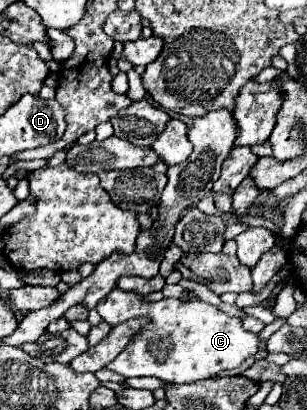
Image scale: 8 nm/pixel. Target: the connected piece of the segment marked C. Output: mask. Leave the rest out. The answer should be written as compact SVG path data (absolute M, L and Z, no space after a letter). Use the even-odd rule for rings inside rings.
M116 287L110 291L106 299L96 305L100 317L112 327L132 319L132 317L150 317L150 323L140 327L138 333L130 337L128 347L108 365L112 371L124 377L144 377L152 375L164 379L168 383L194 383L202 379L210 379L212 375L224 369L240 367L248 357L258 353L258 335L244 331L242 321L238 317L230 317L222 313L218 307L204 303L200 299L194 301L178 301L178 299L160 299L160 301L144 301L140 293L124 291Z

